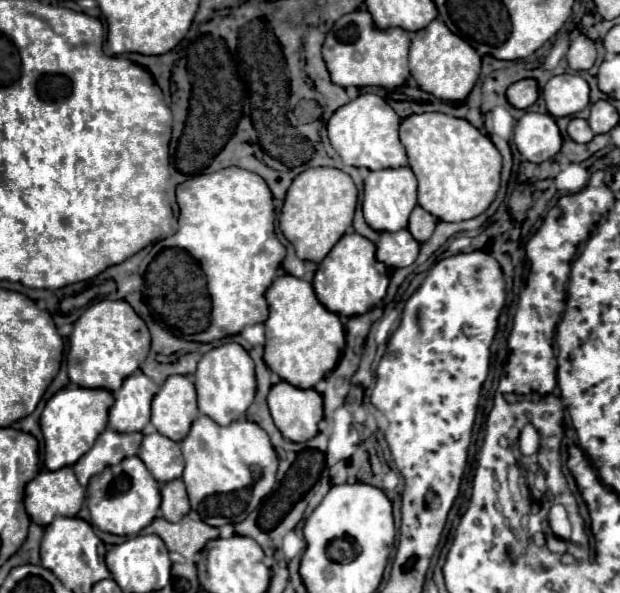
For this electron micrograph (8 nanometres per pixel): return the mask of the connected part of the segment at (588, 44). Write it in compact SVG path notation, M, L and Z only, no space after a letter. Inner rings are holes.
M583 34L575 36L573 42L571 42L571 46L569 46L569 52L567 52L569 68L575 70L575 72L589 70L595 64L595 58L597 58L597 50L595 50L593 40L589 40Z

